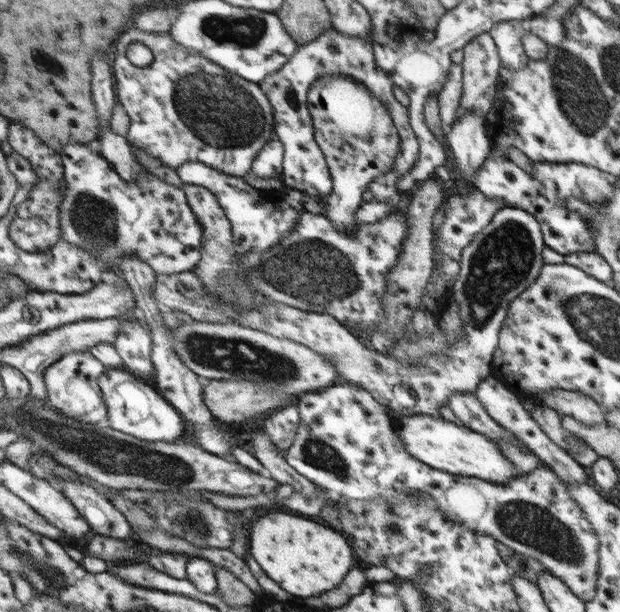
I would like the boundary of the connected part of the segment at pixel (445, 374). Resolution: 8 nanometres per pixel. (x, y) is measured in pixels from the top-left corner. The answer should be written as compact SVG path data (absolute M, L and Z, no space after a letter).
M502 207L494 213L490 222L480 232L477 232L462 250L458 260L459 271L450 288L450 296L458 304L460 311L460 320L462 320L462 328L464 329L462 340L464 341L451 340L451 346L445 352L439 352L437 356L425 356L423 360L411 360L407 364L402 364L389 355L367 349L354 338L345 325L326 313L306 312L299 308L282 303L272 303L271 301L266 301L263 306L256 306L256 312L254 312L254 308L239 310L239 308L221 304L215 296L205 292L192 270L176 274L162 273L157 275L156 282L153 284L153 297L163 309L172 311L178 309L180 312L189 314L189 318L194 321L238 323L278 338L295 340L311 351L326 357L335 366L340 381L365 389L378 402L383 402L390 410L394 410L399 417L402 415L422 416L427 414L436 418L440 416L438 408L447 405L449 396L454 395L454 393L474 392L478 384L489 376L492 353L497 347L498 331L506 316L506 309L510 301L524 291L526 287L529 287L539 275L538 272L541 272L540 266L543 264L540 260L540 252L542 252L544 244L542 244L540 229L538 221L524 209Z

